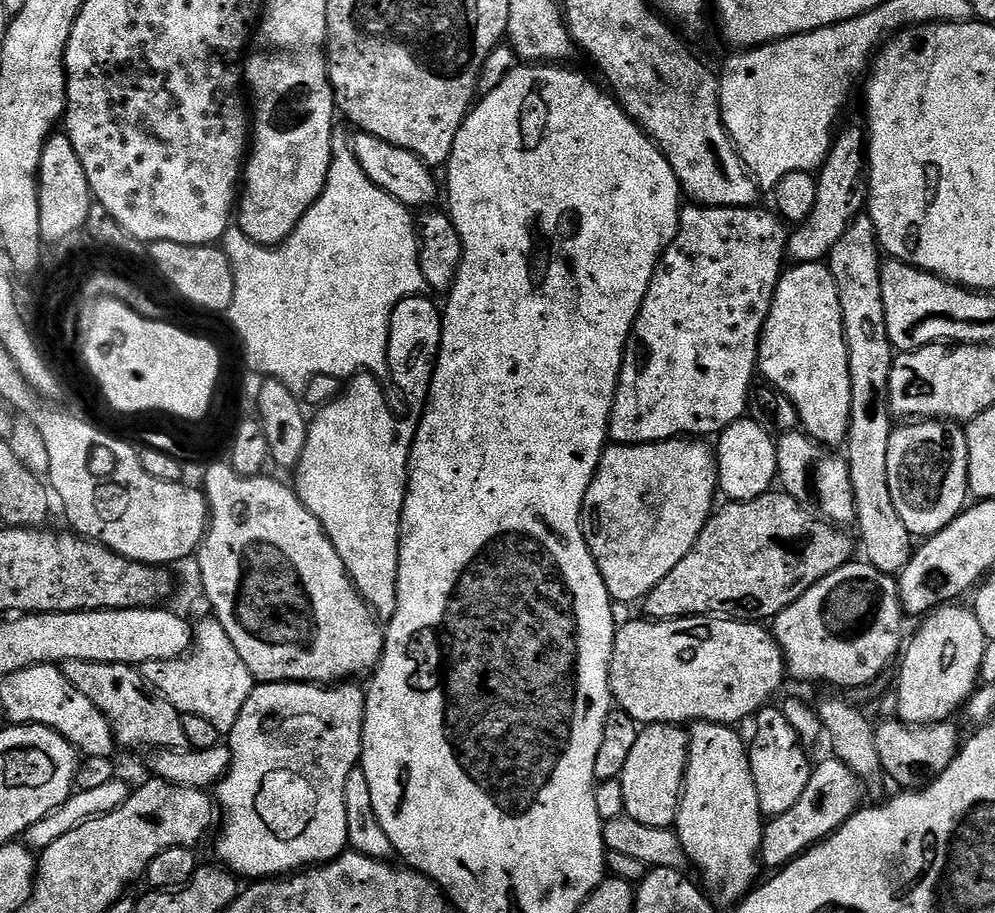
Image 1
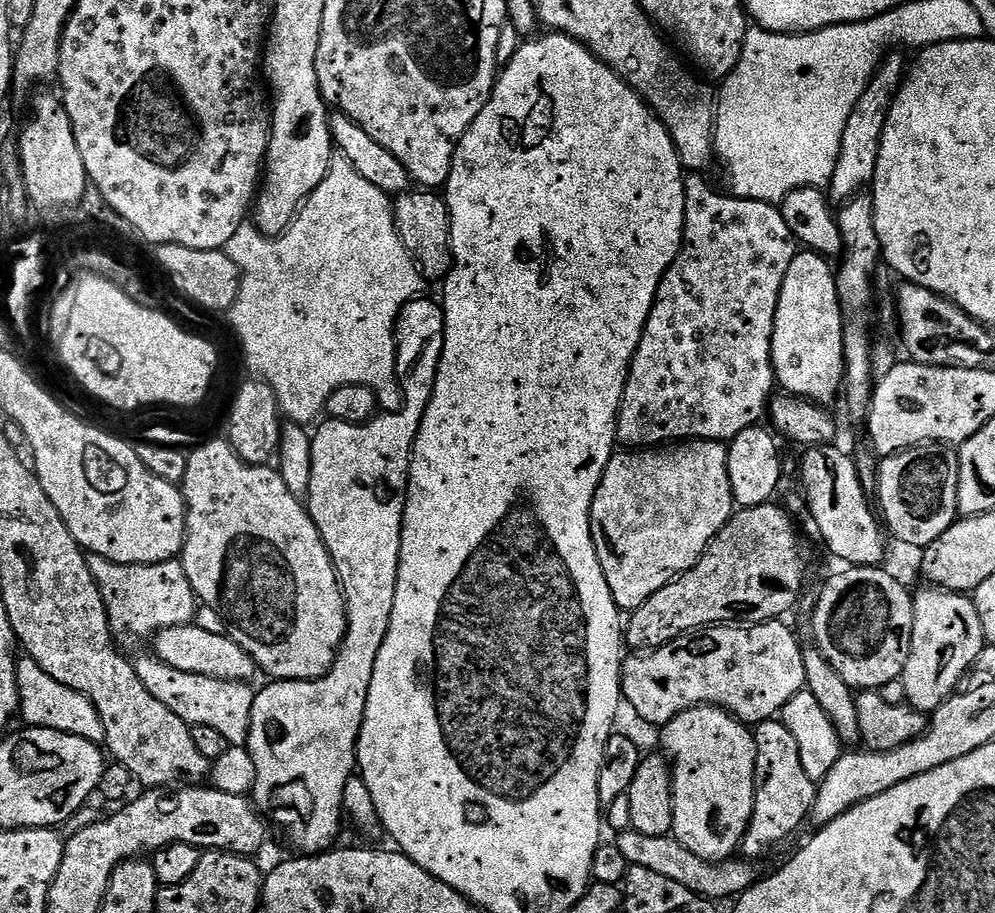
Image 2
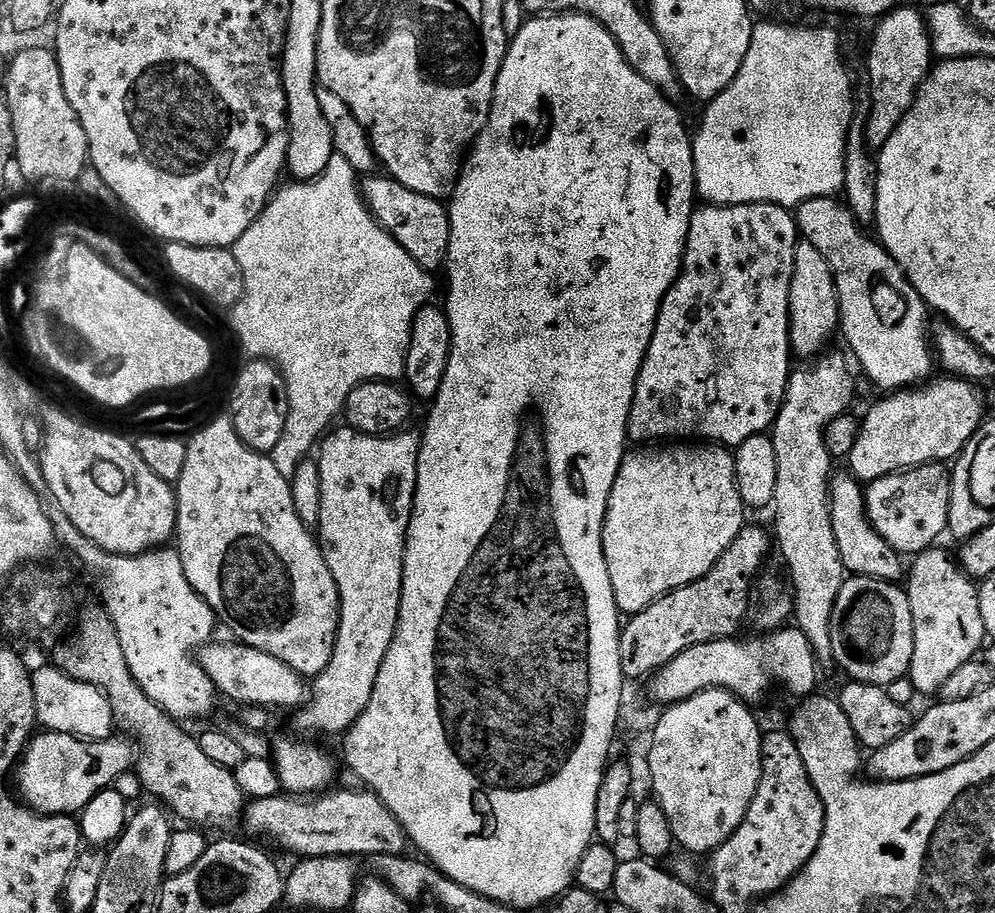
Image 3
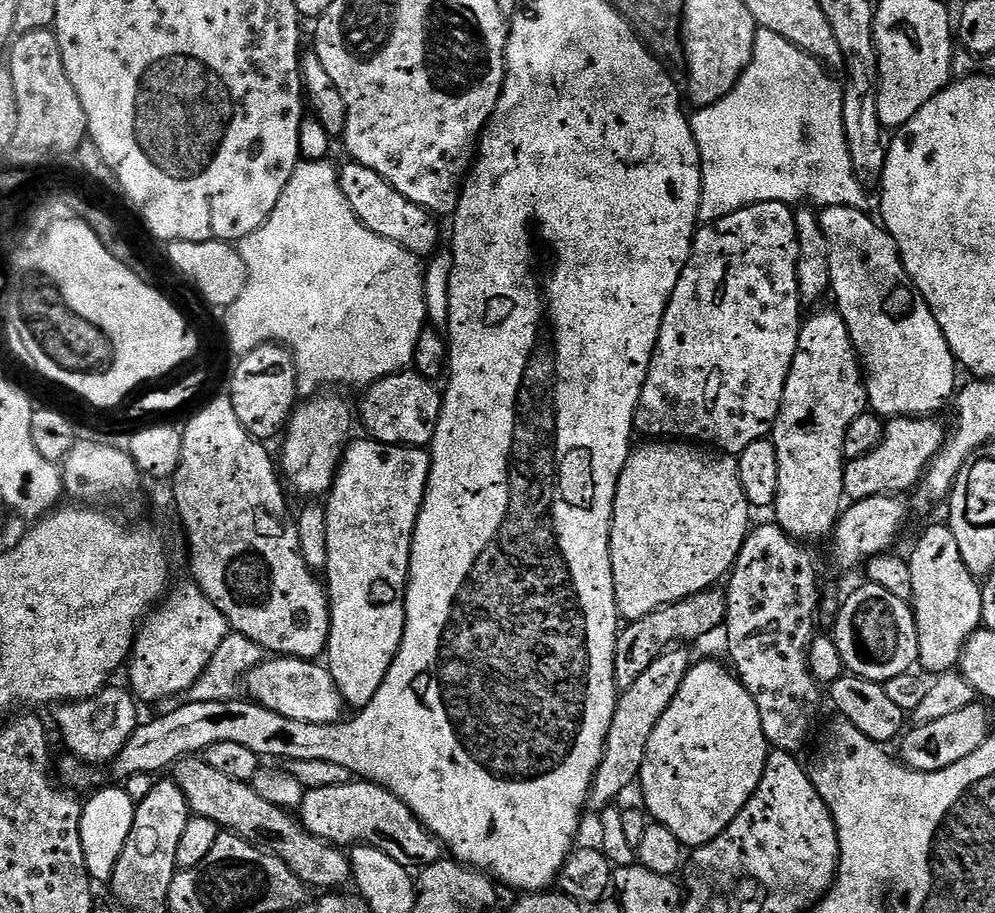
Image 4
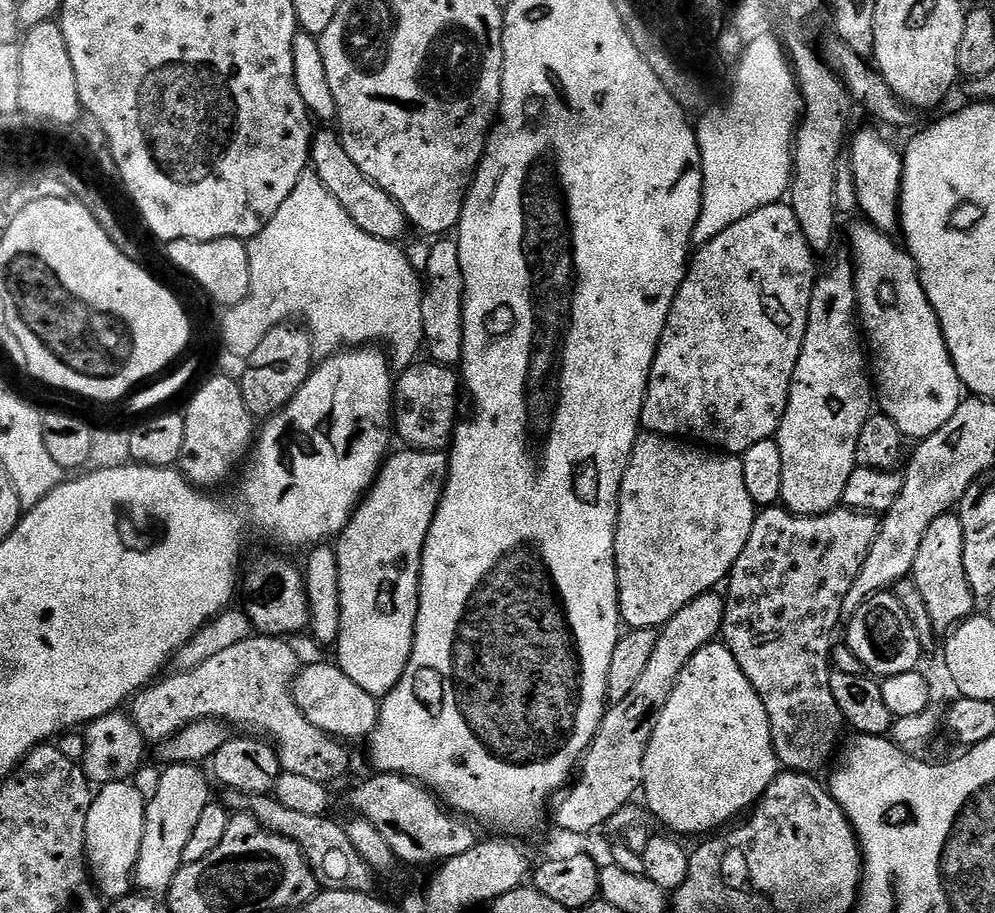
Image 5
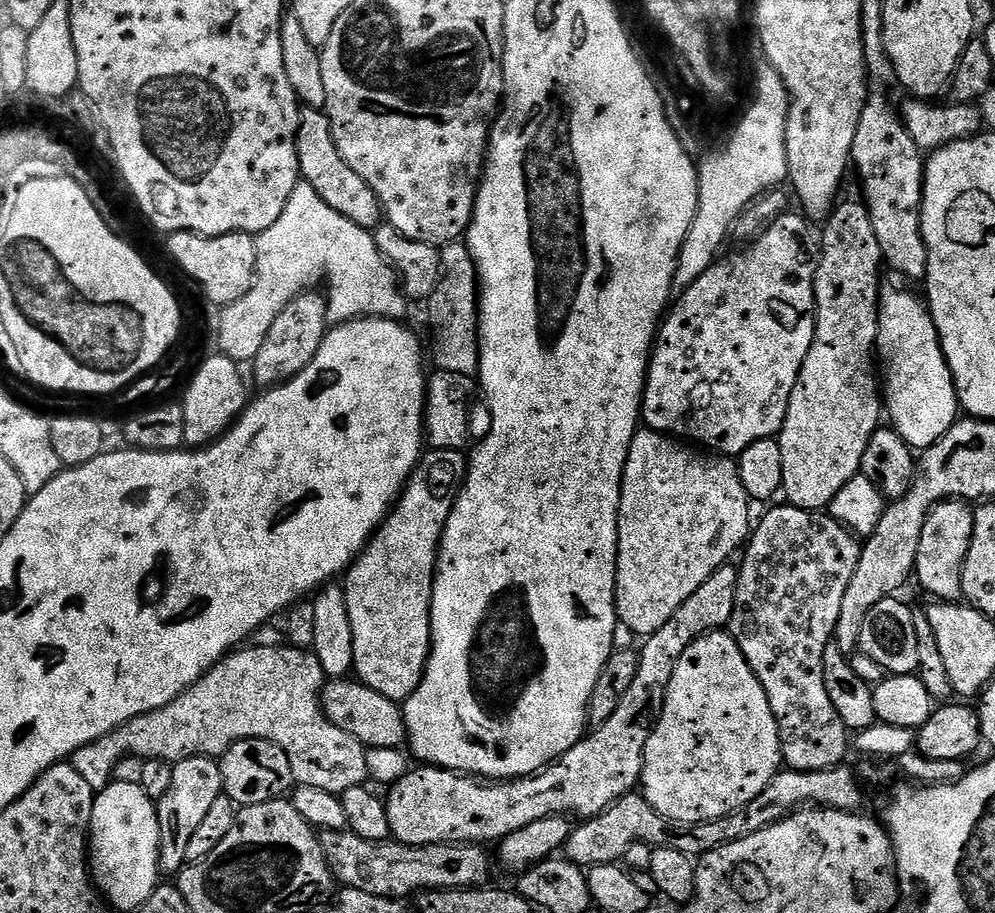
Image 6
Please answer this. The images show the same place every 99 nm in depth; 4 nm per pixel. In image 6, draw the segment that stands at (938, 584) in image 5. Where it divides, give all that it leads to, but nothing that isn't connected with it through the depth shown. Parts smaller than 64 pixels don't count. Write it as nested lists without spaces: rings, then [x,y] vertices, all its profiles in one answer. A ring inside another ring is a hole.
[[[945,500],[932,509],[932,513],[926,518],[926,526],[922,526],[914,576],[917,581],[920,579],[921,586],[937,601],[956,602],[964,595],[962,570],[972,541],[973,515],[973,509],[967,503]]]

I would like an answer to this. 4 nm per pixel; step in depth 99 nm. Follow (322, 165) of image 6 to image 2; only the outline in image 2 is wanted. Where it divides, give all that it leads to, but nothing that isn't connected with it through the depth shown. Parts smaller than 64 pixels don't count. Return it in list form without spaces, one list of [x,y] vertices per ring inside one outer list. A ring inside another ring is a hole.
[[[409,190],[397,195],[394,200],[394,211],[396,213],[396,229],[406,246],[406,250],[412,255],[416,265],[424,274],[425,281],[443,281],[452,268],[452,219],[448,213],[448,202],[443,195],[432,190]]]

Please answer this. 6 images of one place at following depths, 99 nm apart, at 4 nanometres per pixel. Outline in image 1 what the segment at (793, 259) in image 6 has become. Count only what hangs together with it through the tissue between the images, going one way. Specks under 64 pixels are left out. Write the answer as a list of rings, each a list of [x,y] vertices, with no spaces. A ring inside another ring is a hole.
[[[760,206],[751,208],[681,207],[680,232],[670,247],[662,254],[662,258],[654,270],[654,278],[650,278],[650,290],[646,290],[642,310],[638,310],[638,318],[634,322],[628,345],[624,351],[624,361],[620,367],[620,377],[614,394],[614,406],[610,410],[610,422],[608,423],[608,438],[611,443],[657,444],[659,440],[675,440],[677,438],[708,438],[704,436],[716,438],[734,422],[745,419],[748,411],[748,399],[754,387],[752,379],[757,379],[758,376],[760,336],[764,333],[764,323],[770,314],[776,287],[786,268],[789,235],[790,232],[785,221],[781,220],[775,211],[763,212]]]

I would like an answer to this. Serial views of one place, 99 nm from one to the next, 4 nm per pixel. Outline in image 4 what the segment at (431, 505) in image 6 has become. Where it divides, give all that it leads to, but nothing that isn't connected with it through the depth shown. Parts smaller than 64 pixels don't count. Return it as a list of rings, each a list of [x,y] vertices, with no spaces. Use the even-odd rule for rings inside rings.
[[[361,438],[353,439],[345,447],[344,454],[340,458],[340,467],[336,470],[336,476],[332,479],[333,488],[326,493],[326,503],[323,505],[326,526],[326,554],[328,564],[326,567],[326,591],[328,594],[328,606],[332,610],[332,628],[328,632],[328,647],[326,649],[326,667],[334,678],[336,689],[349,709],[359,710],[364,708],[378,694],[390,666],[400,649],[400,643],[404,637],[406,626],[406,590],[408,589],[408,567],[410,566],[410,554],[412,553],[412,539],[418,522],[420,508],[424,504],[424,489],[428,486],[428,475],[432,465],[431,455],[423,447],[404,447],[402,445],[380,444],[376,440]]]

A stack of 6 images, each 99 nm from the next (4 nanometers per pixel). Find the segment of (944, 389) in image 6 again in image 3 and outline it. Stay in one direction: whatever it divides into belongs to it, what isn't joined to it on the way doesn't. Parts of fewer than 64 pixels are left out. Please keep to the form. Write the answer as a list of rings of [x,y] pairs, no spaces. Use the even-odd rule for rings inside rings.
[[[810,198],[794,209],[794,215],[797,233],[830,266],[840,303],[839,331],[842,336],[844,332],[844,340],[852,347],[869,382],[888,388],[884,390],[907,390],[923,385],[933,375],[932,364],[934,368],[929,313],[898,262],[879,239],[864,233],[867,231],[839,199]]]

